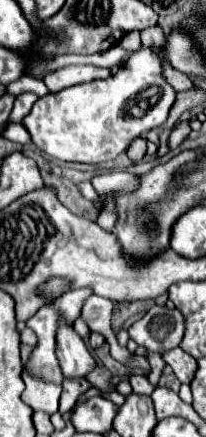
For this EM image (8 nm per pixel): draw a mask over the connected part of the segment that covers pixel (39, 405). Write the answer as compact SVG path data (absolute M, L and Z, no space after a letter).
M26 371L24 383L26 383L26 389L22 393L24 403L28 403L34 411L44 411L48 415L58 411L58 397L62 391L60 385L46 385L46 381L34 381L34 377L30 377Z

